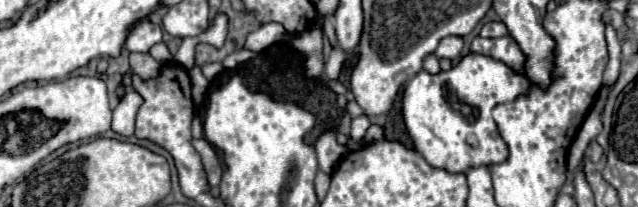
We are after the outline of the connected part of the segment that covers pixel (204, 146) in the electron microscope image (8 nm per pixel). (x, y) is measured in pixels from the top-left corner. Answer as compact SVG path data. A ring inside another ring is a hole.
M204 138L194 139L192 144L194 148L198 150L198 154L202 156L202 164L204 164L204 170L206 170L206 174L208 174L208 182L210 182L210 186L216 190L218 184L220 184L222 166L220 166L220 160L218 160L214 148L212 148L210 143Z

